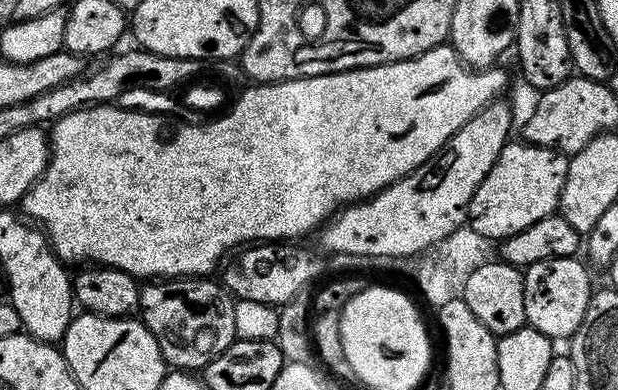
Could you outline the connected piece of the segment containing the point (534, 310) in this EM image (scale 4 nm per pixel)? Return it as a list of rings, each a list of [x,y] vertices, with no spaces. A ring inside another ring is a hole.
[[[577,256],[540,259],[524,269],[522,282],[526,324],[529,328],[540,331],[540,335],[558,343],[573,337],[580,323],[584,323],[584,311],[588,311],[592,296],[589,273],[591,270],[585,260],[578,260]]]

